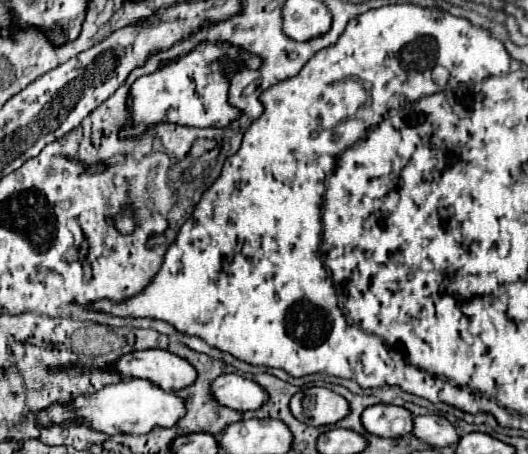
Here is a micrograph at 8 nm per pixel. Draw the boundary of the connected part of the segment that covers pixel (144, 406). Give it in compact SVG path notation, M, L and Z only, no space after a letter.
M120 380L116 384L104 386L102 390L88 394L88 396L76 396L70 404L50 404L48 408L42 408L36 412L36 422L42 428L64 424L66 420L72 424L84 424L92 430L104 432L108 436L112 434L146 434L156 426L170 428L184 416L184 400L176 396L174 392L166 392L152 382L146 380Z

